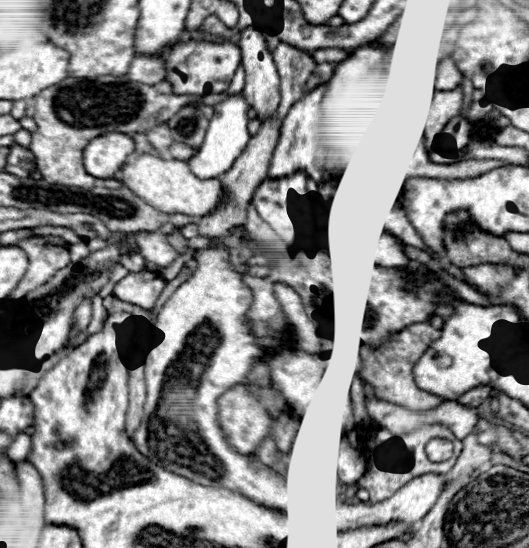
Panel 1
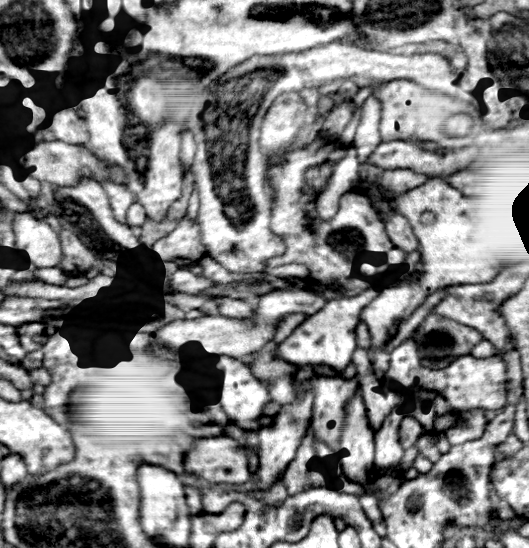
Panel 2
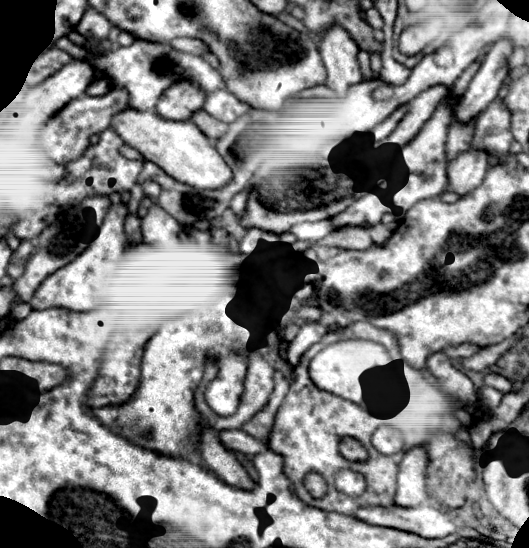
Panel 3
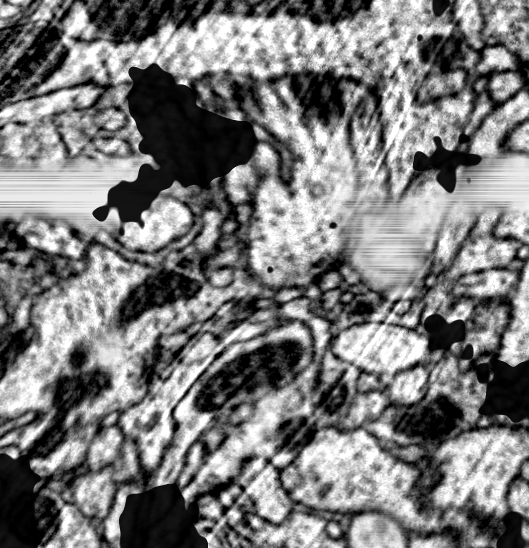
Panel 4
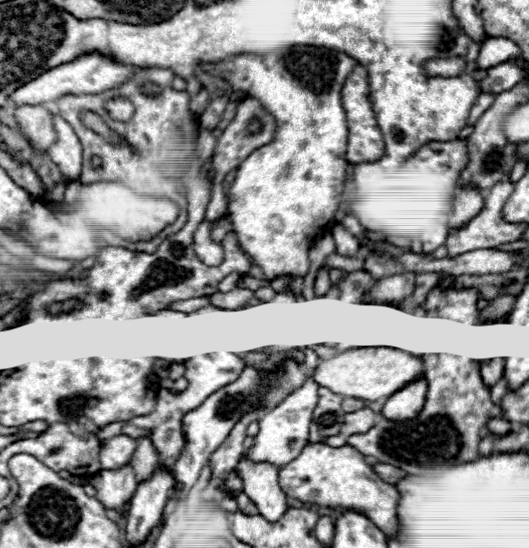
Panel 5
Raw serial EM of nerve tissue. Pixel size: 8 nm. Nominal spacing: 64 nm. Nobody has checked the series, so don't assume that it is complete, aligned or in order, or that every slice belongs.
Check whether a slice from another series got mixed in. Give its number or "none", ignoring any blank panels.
none

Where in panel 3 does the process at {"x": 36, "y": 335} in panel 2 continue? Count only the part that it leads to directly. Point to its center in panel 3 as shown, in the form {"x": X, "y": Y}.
{"x": 99, "y": 86}

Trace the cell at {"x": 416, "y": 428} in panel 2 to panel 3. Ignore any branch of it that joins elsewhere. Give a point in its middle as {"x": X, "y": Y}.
{"x": 465, "y": 172}

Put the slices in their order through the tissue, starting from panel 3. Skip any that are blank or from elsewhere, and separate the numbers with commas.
3, 4, 5, 1, 2

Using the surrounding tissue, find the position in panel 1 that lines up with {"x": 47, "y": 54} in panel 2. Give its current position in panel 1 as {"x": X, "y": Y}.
{"x": 4, "y": 488}

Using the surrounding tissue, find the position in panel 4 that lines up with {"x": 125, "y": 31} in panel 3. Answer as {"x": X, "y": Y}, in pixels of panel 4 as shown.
{"x": 486, "y": 432}

